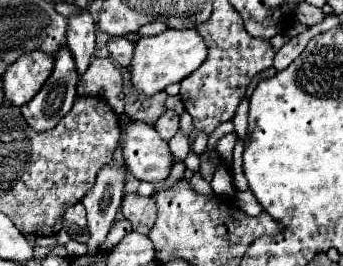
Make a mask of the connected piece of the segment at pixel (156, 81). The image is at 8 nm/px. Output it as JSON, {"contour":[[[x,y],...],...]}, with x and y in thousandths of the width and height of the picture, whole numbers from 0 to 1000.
{"contour":[[[481,113],[458,135],[411,135],[394,165],[394,203],[382,233],[382,301],[399,338],[440,361],[481,338],[504,308],[569,271],[603,218],[603,165],[574,113]]]}

